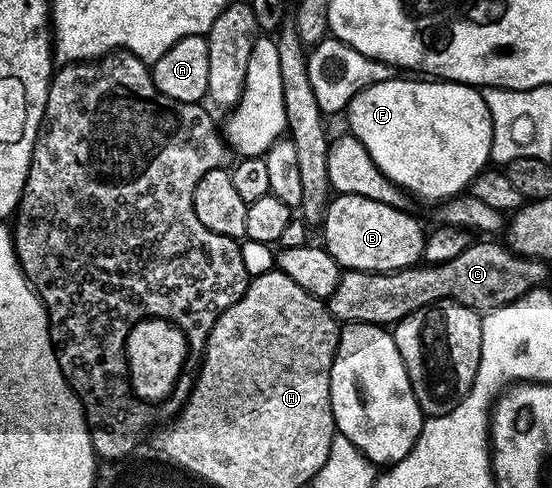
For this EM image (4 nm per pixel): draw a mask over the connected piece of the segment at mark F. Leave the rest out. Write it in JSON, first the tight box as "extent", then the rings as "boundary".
{"extent":[345,78,491,202],"boundary":[[[396,78],[394,80],[370,84],[365,90],[361,90],[351,99],[350,104],[345,109],[345,117],[347,116],[347,124],[351,127],[348,128],[350,135],[356,136],[363,143],[365,150],[369,150],[369,158],[373,158],[373,162],[377,162],[379,169],[392,182],[398,184],[404,192],[410,194],[412,197],[420,196],[423,200],[442,202],[451,199],[452,196],[466,193],[470,189],[471,183],[479,177],[479,173],[488,167],[491,160],[491,115],[483,101],[482,91],[478,87],[470,84],[456,84],[450,80],[441,80],[438,78],[419,79],[423,80],[402,80],[402,78]]]}

